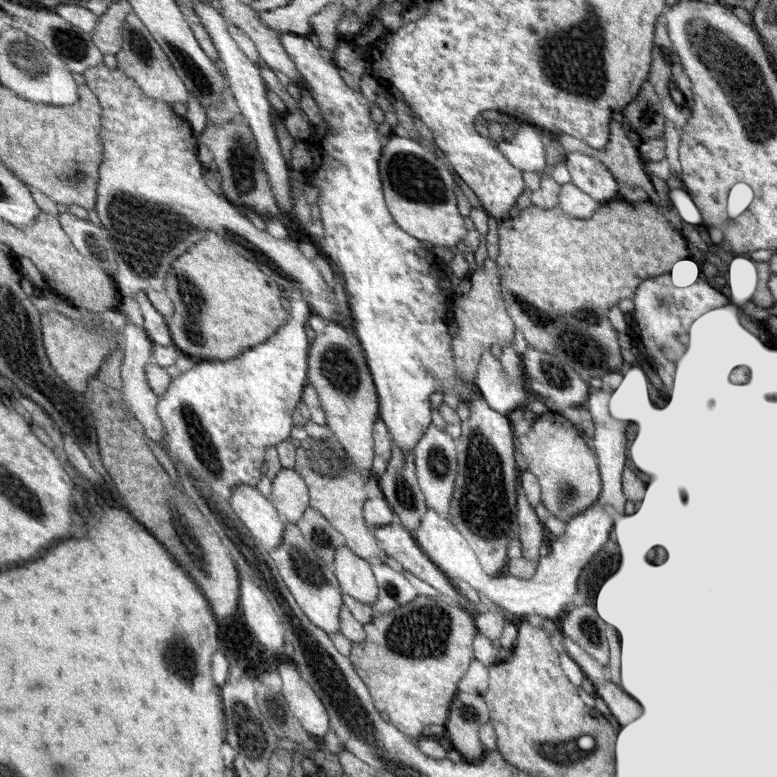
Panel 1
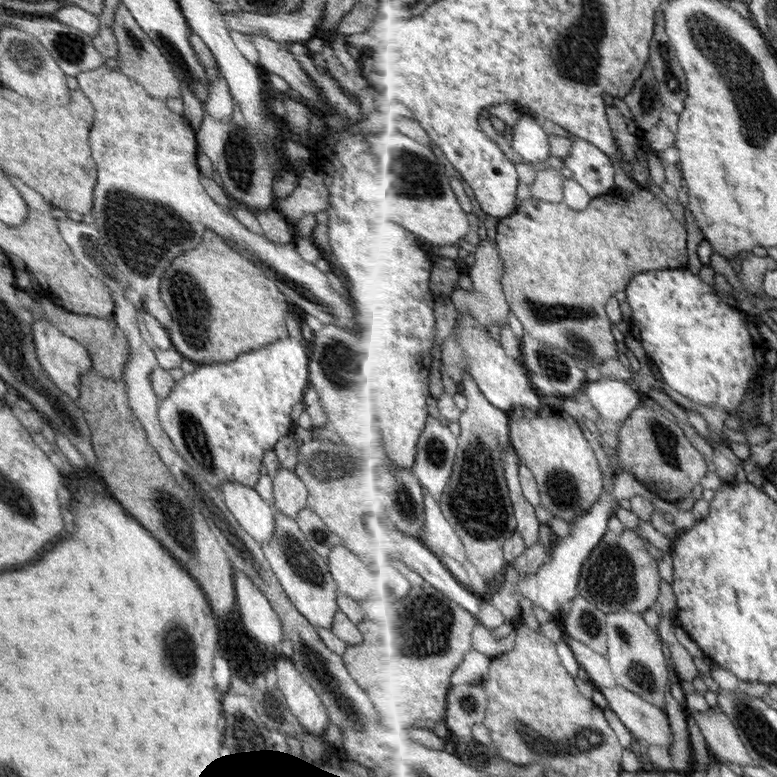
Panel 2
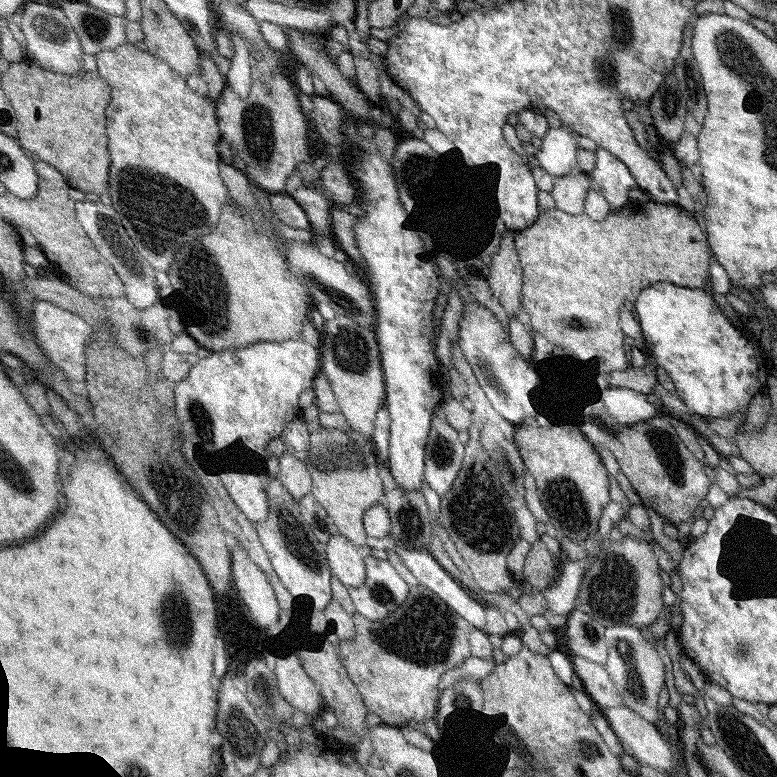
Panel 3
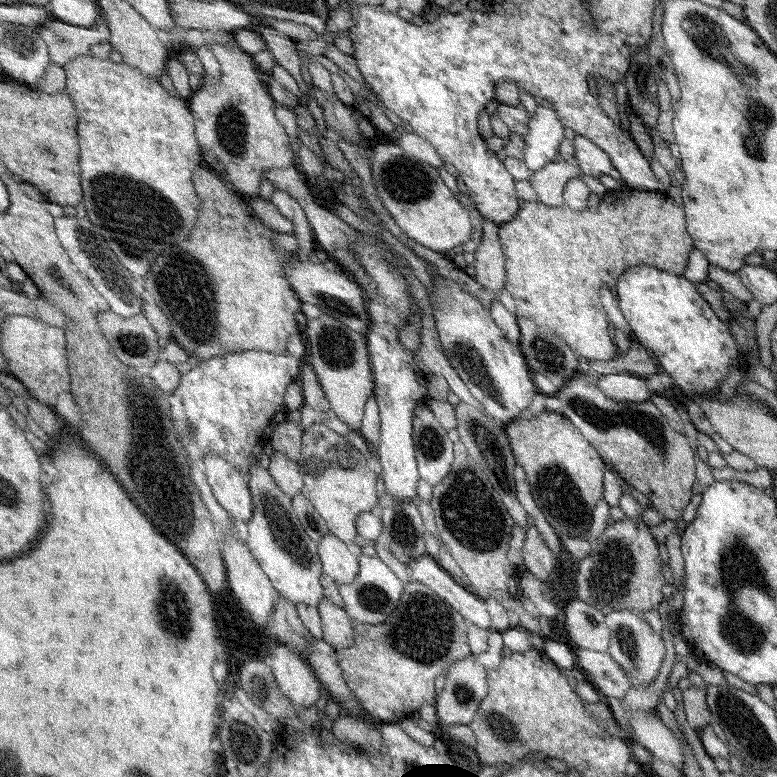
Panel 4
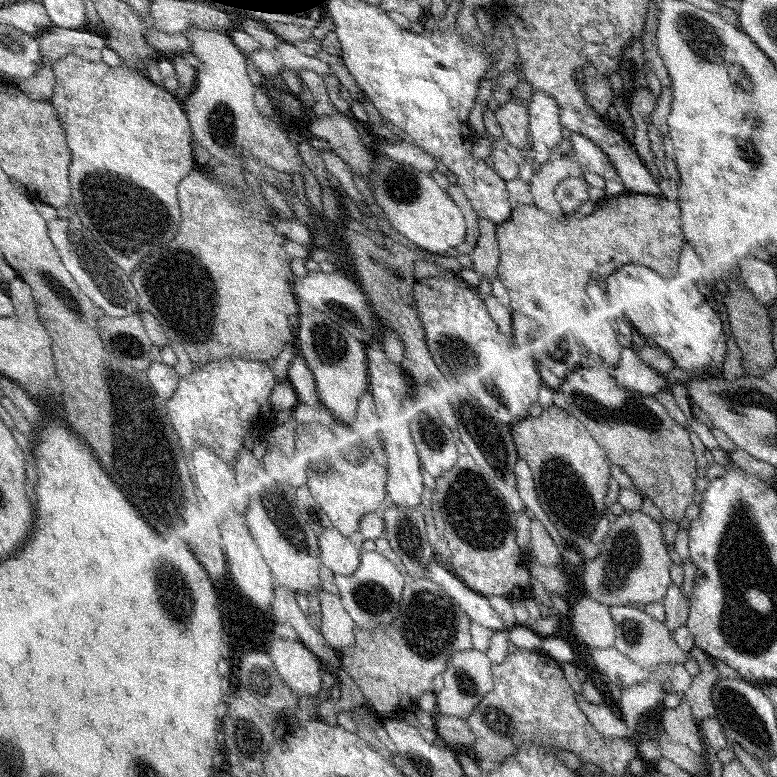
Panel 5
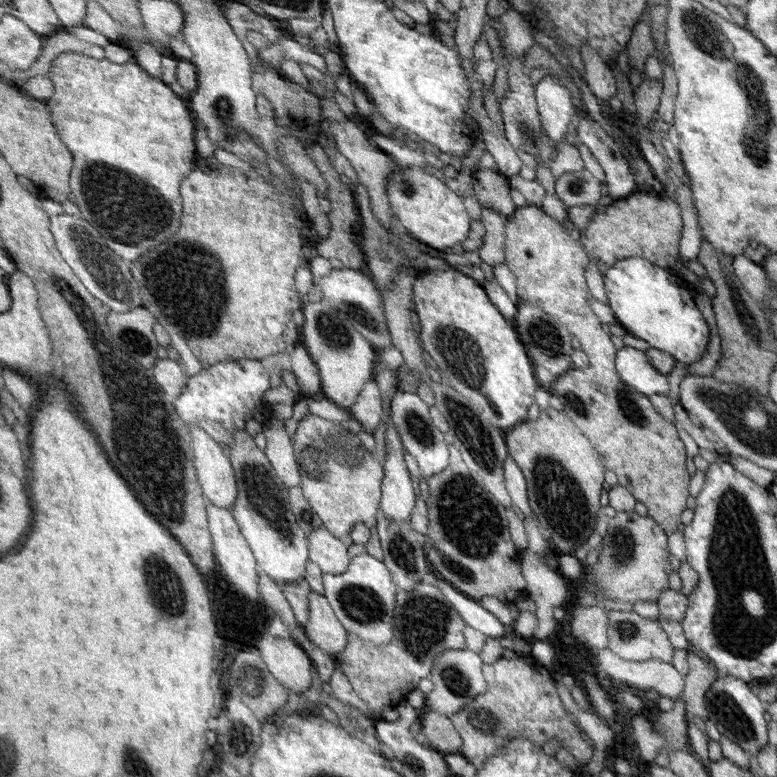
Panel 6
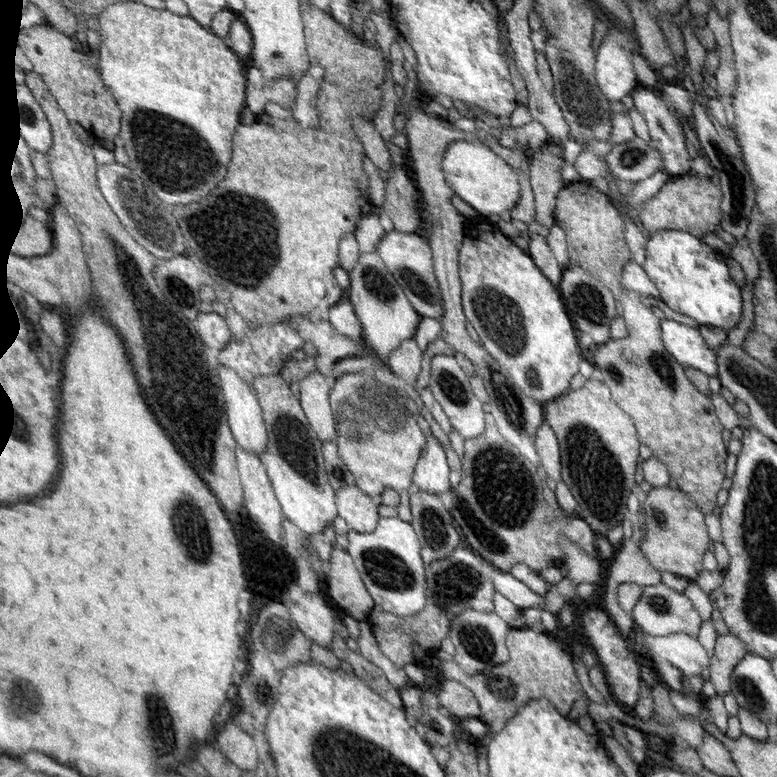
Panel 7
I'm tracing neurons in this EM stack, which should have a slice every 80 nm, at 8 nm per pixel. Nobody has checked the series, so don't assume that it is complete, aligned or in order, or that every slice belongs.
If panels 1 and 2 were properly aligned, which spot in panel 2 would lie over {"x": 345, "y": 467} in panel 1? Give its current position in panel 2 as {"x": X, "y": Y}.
{"x": 346, "y": 471}

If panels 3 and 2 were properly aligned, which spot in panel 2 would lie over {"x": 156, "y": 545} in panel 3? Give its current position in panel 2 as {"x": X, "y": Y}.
{"x": 152, "y": 560}

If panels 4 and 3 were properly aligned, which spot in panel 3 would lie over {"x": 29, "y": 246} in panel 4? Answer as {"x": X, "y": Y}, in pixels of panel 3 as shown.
{"x": 47, "y": 229}

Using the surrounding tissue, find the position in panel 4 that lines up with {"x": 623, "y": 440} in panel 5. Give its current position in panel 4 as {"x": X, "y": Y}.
{"x": 617, "y": 443}

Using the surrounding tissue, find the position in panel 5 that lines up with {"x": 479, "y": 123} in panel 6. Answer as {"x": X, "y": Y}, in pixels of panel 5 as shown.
{"x": 473, "y": 126}

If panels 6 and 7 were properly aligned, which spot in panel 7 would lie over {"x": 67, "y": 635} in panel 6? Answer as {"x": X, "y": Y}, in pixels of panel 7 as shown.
{"x": 97, "y": 583}

